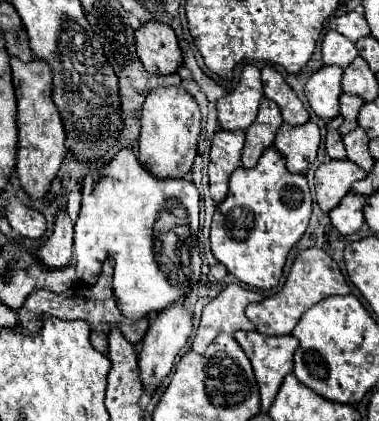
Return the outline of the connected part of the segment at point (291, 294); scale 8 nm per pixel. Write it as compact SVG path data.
M309 248L297 254L289 276L285 280L285 286L277 292L267 296L263 302L259 304L249 304L247 306L247 318L255 324L257 332L261 334L291 334L295 324L299 322L299 318L303 316L305 310L309 310L313 304L317 304L319 300L333 296L333 294L349 294L349 286L337 266L337 262L321 248Z

